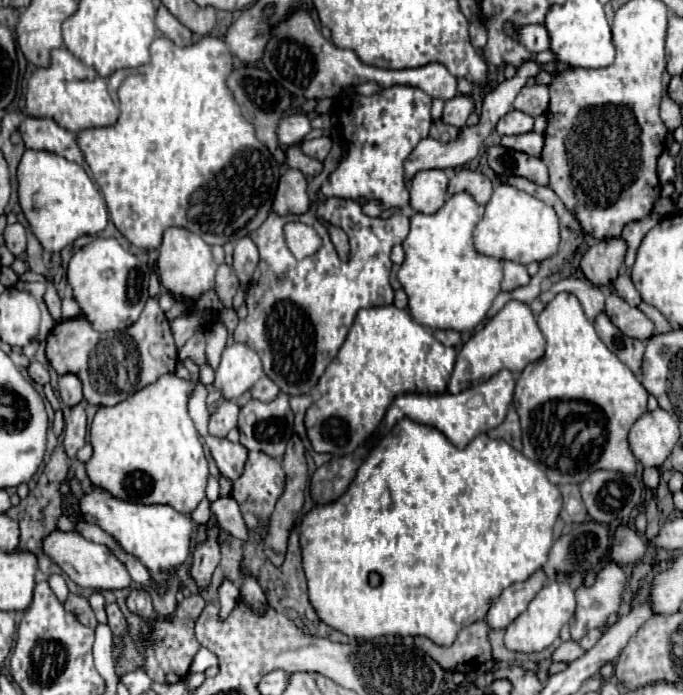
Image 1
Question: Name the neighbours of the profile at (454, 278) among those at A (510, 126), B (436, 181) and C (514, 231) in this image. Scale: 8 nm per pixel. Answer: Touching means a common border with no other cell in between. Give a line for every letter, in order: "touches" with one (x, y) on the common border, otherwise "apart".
A: apart
B: touches (431, 213)
C: touches (475, 247)

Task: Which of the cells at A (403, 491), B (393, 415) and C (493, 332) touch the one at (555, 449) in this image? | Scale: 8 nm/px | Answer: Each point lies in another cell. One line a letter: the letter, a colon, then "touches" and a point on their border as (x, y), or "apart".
A: touches (540, 466)
B: touches (514, 389)
C: touches (544, 347)

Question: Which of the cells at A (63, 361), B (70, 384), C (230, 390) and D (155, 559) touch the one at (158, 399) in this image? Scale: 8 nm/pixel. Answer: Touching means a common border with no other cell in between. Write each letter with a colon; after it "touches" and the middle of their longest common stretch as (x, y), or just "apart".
A: touches (137, 390)
B: apart
C: apart
D: touches (139, 503)

